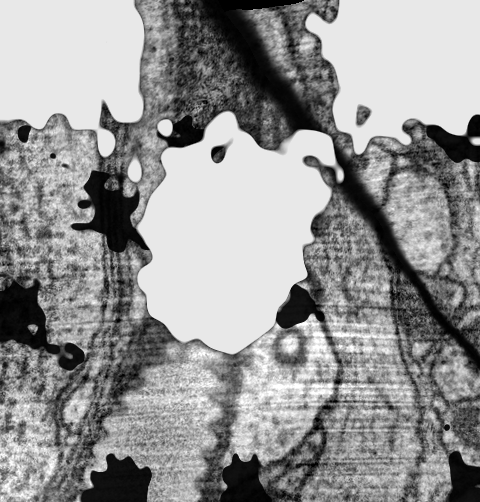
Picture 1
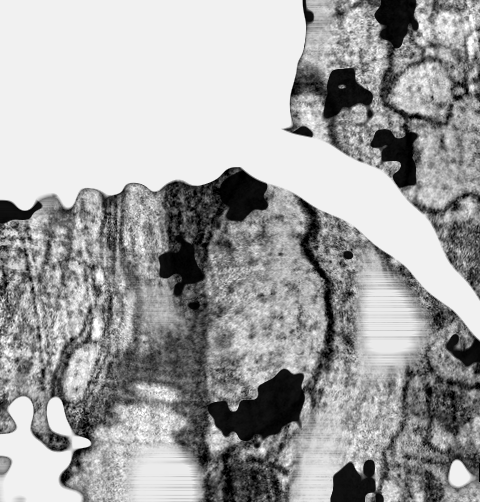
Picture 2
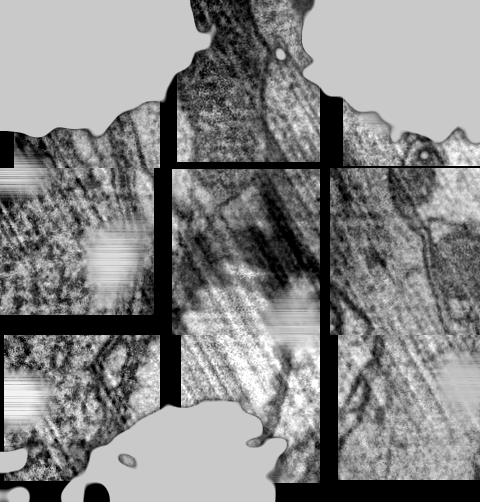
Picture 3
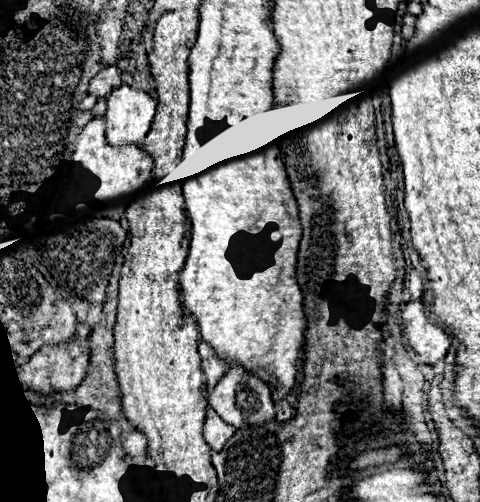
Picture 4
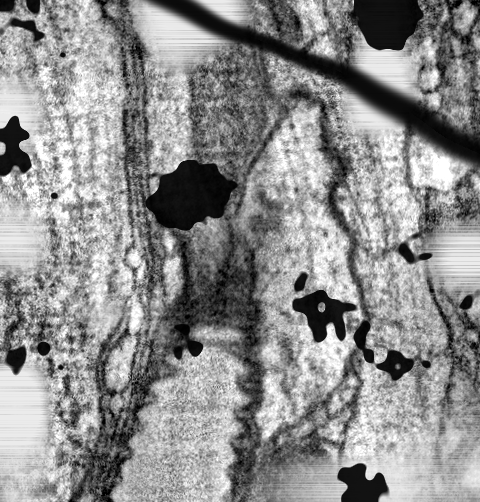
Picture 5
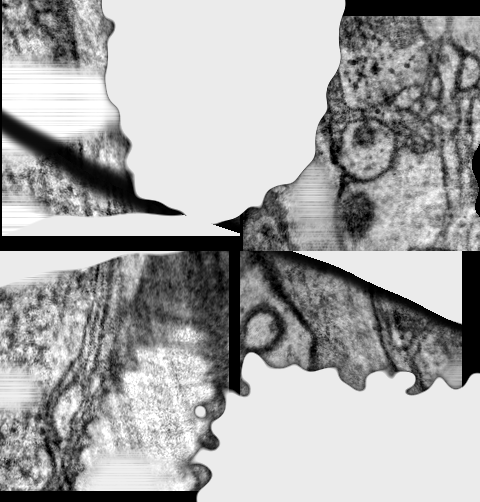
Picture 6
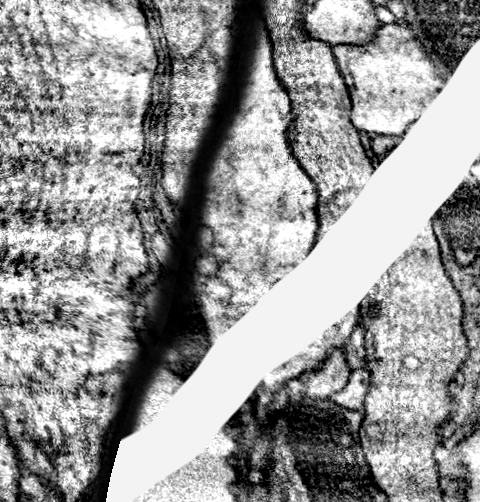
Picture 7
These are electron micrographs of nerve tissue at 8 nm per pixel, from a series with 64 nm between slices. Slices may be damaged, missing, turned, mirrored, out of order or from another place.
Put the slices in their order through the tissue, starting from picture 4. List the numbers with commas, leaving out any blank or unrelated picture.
4, 7, 2, 5, 1, 6, 3

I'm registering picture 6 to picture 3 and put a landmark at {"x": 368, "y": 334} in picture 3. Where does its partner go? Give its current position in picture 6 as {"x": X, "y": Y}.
{"x": 310, "y": 342}

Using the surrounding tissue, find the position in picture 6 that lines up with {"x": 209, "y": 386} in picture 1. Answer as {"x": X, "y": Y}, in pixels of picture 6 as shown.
{"x": 190, "y": 397}

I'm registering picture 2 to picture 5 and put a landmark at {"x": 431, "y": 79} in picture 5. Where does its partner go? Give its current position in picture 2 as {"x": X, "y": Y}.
{"x": 478, "y": 41}

